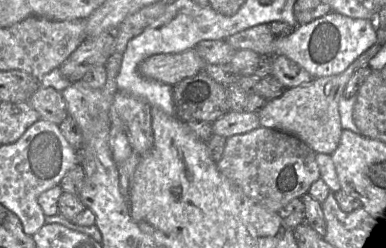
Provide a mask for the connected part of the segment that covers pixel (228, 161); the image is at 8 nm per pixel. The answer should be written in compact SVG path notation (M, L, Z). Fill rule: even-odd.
M260 126L228 137L216 165L219 172L241 188L246 196L266 209L280 213L291 200L308 193L310 186L320 178L316 154L298 137Z

